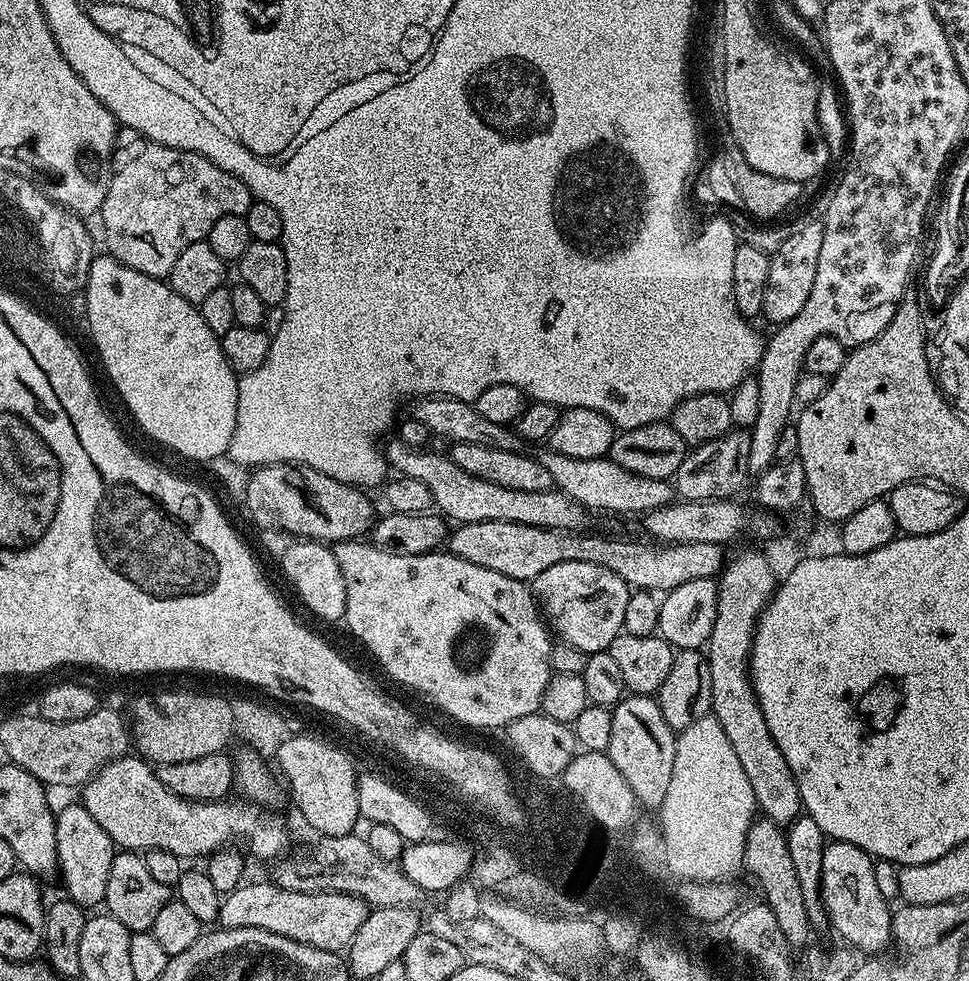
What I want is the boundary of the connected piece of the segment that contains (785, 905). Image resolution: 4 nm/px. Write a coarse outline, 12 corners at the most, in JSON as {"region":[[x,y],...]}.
{"region":[[753,819],[743,871],[760,887],[783,943],[803,949],[813,927],[785,829]]}

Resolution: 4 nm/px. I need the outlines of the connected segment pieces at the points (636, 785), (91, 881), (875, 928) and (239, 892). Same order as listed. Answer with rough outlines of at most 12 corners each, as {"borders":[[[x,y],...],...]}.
{"borders":[[[652,696],[612,708],[610,749],[632,748],[628,783],[659,809],[677,733]],[[83,803],[56,812],[67,899],[104,904],[114,845]],[[844,840],[822,854],[828,924],[864,954],[890,944],[894,912],[873,857]],[[241,883],[219,927],[261,928],[318,950],[351,944],[370,911],[341,892]]]}

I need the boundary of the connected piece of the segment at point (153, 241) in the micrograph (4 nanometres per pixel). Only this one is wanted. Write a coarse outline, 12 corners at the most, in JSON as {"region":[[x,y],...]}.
{"region":[[119,129],[110,255],[171,277],[254,199],[202,154]]}

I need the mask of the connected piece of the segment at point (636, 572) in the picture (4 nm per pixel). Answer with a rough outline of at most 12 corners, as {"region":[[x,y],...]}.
{"region":[[514,522],[456,524],[447,551],[533,582],[596,563],[667,594],[719,577],[725,545],[627,544]]}

